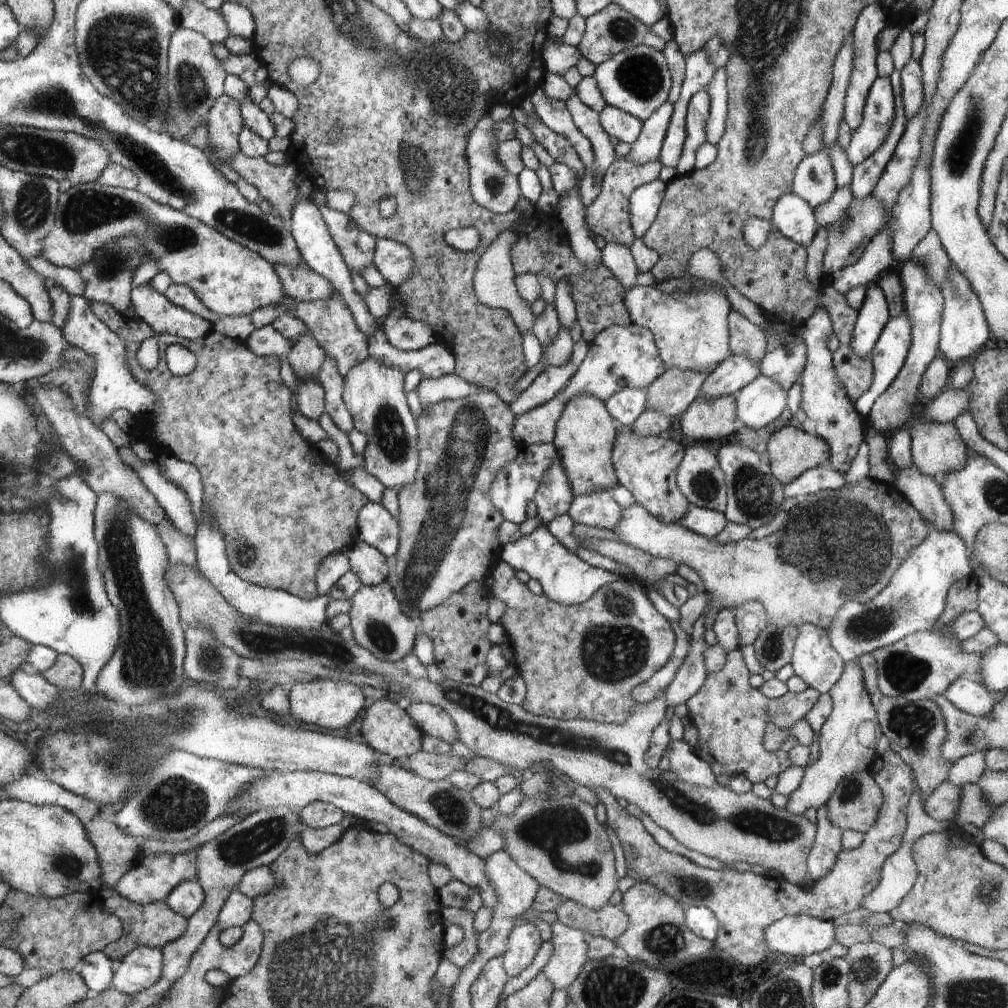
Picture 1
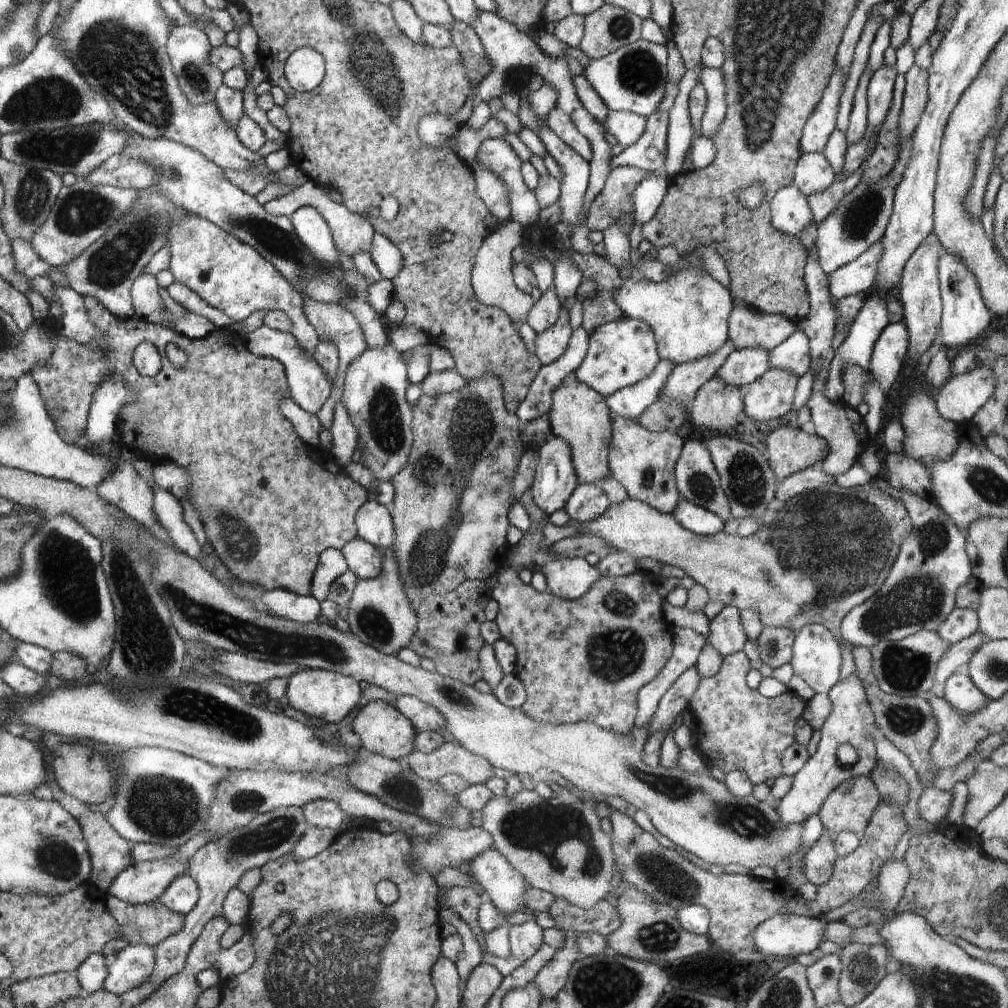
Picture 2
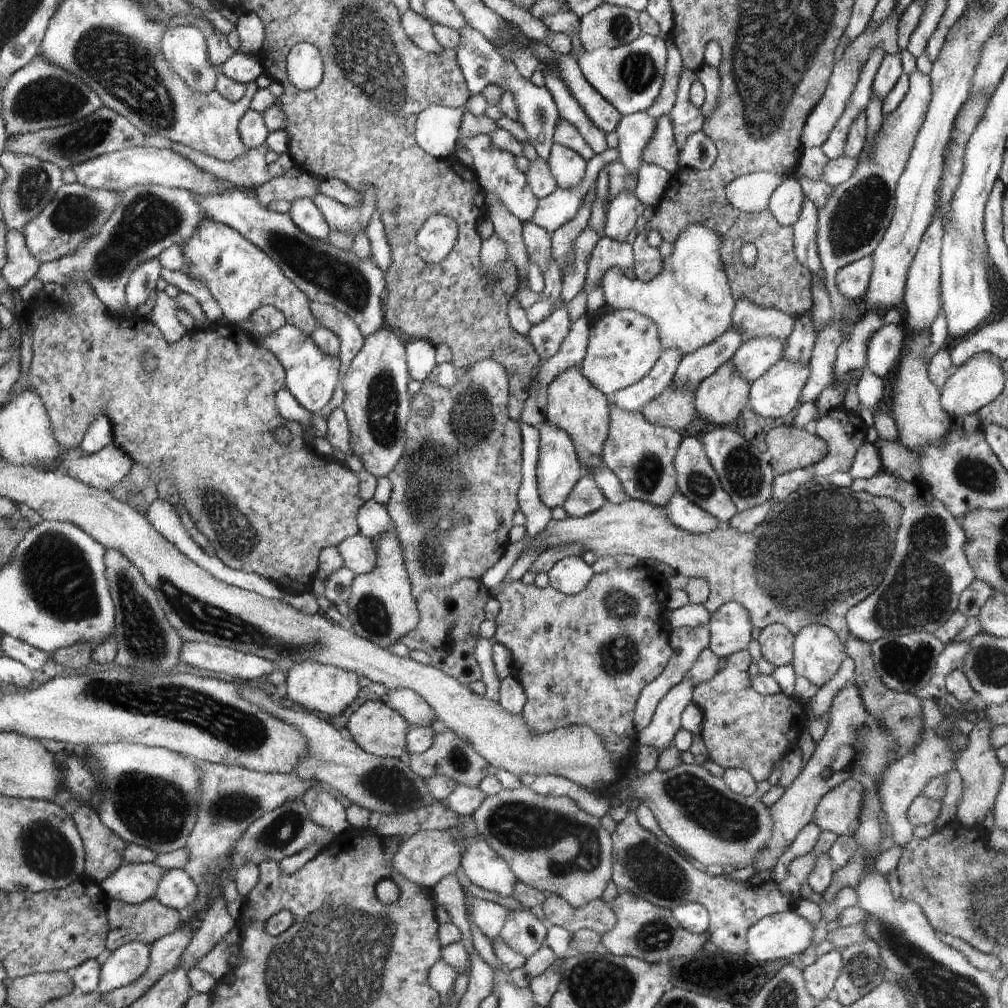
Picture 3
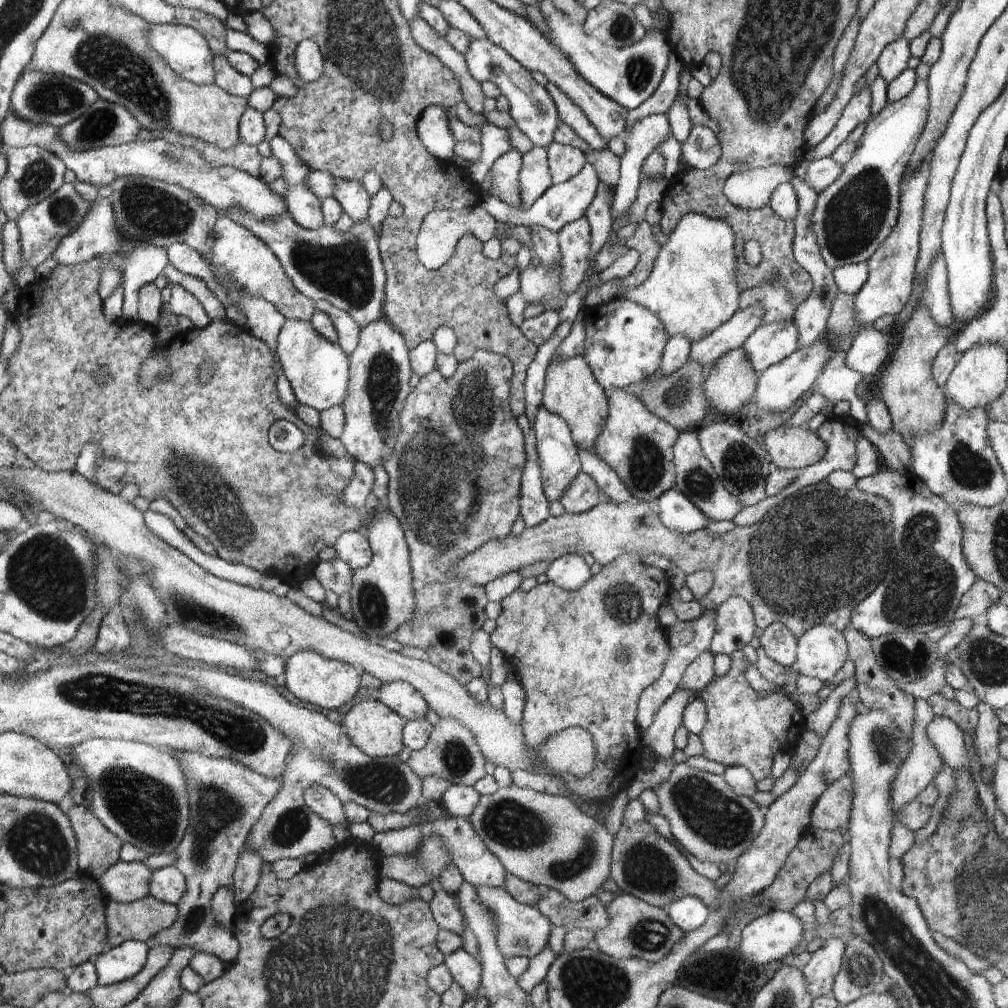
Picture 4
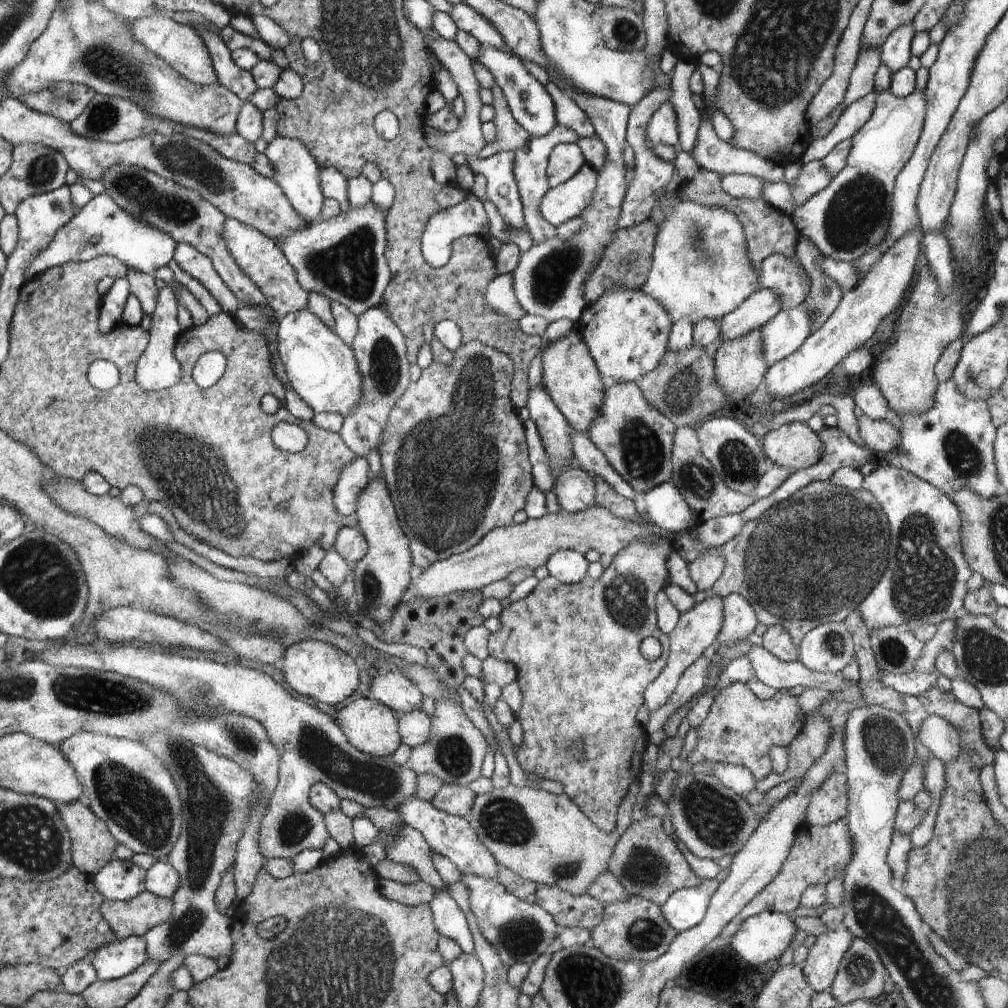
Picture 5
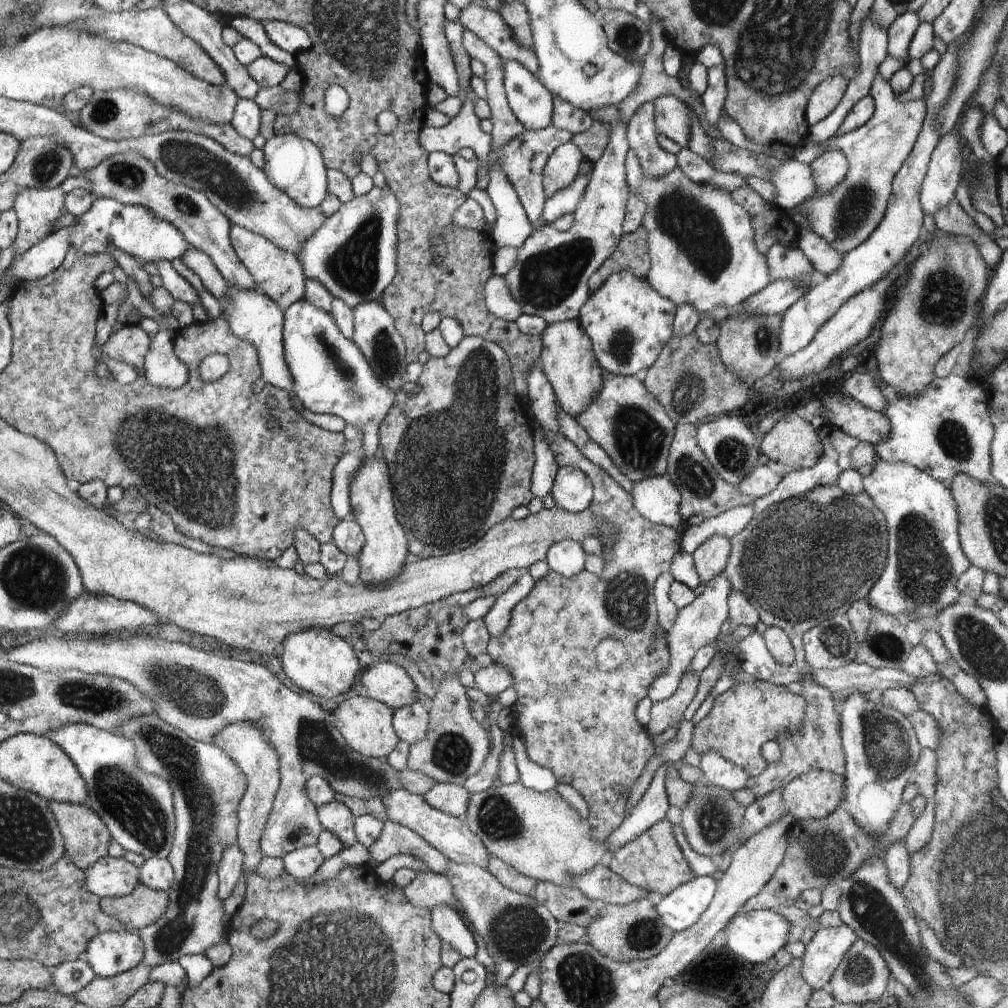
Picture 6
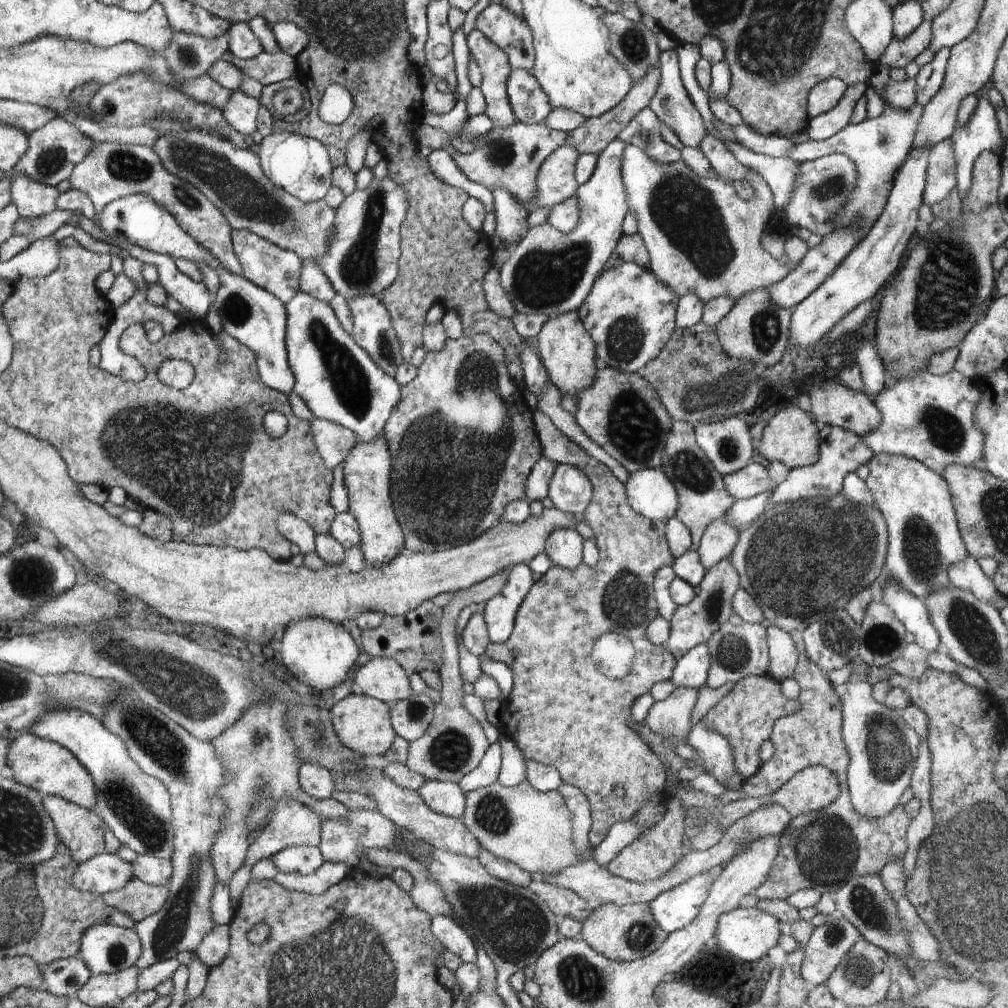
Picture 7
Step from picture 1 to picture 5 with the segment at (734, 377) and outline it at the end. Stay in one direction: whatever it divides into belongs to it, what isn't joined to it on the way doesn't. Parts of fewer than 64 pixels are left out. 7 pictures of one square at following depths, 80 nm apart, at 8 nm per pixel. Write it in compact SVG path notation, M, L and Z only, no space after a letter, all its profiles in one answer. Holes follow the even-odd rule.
M804 302L788 310L782 309L762 330L764 360L774 365L795 354L812 334L810 330L810 318L806 314Z

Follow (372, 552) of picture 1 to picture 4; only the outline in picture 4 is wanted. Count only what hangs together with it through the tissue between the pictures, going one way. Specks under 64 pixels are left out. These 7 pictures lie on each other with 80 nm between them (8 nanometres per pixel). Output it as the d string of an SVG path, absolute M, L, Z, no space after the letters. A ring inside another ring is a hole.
M359 531L344 532L338 536L338 541L334 544L334 549L338 557L352 568L364 568L372 560L372 552L367 538Z

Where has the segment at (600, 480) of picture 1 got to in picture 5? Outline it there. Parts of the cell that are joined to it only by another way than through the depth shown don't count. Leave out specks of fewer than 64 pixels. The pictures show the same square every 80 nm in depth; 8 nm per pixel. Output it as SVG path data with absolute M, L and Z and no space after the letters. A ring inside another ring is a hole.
M575 326L569 334L548 344L541 358L544 368L542 384L546 386L548 396L552 398L552 402L556 404L556 408L560 410L570 426L574 426L578 432L587 434L590 422L596 418L602 406L604 384L582 334Z

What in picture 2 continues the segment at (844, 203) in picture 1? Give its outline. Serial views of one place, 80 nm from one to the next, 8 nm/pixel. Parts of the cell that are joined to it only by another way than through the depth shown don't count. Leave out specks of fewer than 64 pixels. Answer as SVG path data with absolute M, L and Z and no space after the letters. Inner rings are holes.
M866 159L862 162L856 172L853 172L844 181L836 181L828 190L819 192L819 194L810 194L806 197L810 211L812 211L813 220L819 224L836 210L840 201L849 194L861 181L861 175L866 166Z

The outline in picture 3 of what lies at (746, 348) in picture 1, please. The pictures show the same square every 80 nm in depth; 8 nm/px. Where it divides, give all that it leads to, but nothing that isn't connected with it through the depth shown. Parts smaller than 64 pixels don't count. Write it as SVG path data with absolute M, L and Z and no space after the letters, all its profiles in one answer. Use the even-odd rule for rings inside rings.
M748 299L735 301L731 324L739 329L743 342L758 337L784 341L795 325L792 315L778 309L763 309Z

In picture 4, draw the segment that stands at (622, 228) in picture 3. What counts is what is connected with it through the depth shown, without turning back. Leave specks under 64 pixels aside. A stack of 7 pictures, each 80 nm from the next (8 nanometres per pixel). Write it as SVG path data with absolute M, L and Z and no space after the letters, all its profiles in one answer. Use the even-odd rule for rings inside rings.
M657 113L656 115L646 116L646 118L640 118L636 124L630 126L628 134L622 136L626 150L624 150L624 156L619 158L621 163L620 179L616 186L616 194L614 194L614 204L612 204L610 210L613 222L628 220L630 206L636 202L636 196L638 196L638 186L642 175L643 163L656 149L658 144L664 144L664 142L666 142L666 138L668 138L670 134L673 134L673 131L672 128L670 128L667 114Z

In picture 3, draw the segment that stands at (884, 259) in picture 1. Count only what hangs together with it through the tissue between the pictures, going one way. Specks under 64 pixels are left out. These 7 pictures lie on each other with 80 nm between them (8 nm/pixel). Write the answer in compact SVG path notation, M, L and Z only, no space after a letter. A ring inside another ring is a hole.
M873 254L840 268L835 276L838 292L859 302L868 290L873 271Z

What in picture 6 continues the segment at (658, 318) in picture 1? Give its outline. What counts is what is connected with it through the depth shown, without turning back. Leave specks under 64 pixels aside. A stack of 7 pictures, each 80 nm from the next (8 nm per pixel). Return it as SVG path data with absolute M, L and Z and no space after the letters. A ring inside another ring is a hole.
M630 148L625 169L629 190L642 197L647 206L642 226L647 230L651 267L645 280L660 296L673 302L677 308L693 306L704 317L717 307L733 311L775 277L767 268L767 257L760 254L753 241L754 229L748 212L730 197L731 188L696 184L678 167L665 177L650 179L642 170L636 151Z

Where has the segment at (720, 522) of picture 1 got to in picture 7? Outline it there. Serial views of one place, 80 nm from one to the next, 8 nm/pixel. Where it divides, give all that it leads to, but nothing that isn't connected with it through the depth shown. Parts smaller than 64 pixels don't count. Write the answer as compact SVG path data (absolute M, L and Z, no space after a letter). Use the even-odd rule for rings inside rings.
M642 469L625 482L628 504L638 514L665 523L676 516L679 498L674 485L660 469Z

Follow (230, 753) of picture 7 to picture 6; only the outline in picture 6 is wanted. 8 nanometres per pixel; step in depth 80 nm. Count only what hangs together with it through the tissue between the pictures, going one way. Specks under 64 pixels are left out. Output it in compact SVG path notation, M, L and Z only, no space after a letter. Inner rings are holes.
M334 800L321 807L316 807L321 825L328 832L332 832L346 847L358 843L355 837L355 816L342 803ZM237 842L223 852L217 872L219 878L217 897L222 904L226 898L232 896L232 890L241 876L242 863L243 852L238 848Z

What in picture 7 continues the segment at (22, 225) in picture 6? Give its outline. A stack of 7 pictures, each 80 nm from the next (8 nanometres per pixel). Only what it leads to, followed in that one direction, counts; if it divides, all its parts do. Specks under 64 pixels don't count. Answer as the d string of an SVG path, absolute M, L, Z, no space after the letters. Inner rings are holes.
M15 175L10 194L19 216L35 219L57 209L61 192L56 187L33 181L28 175Z

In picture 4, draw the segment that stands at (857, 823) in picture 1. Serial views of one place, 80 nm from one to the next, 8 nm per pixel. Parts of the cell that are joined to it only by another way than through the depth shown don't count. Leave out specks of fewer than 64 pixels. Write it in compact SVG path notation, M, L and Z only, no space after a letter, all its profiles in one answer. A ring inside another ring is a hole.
M844 774L832 782L812 808L811 826L816 829L840 830L847 835L852 809L852 780Z

